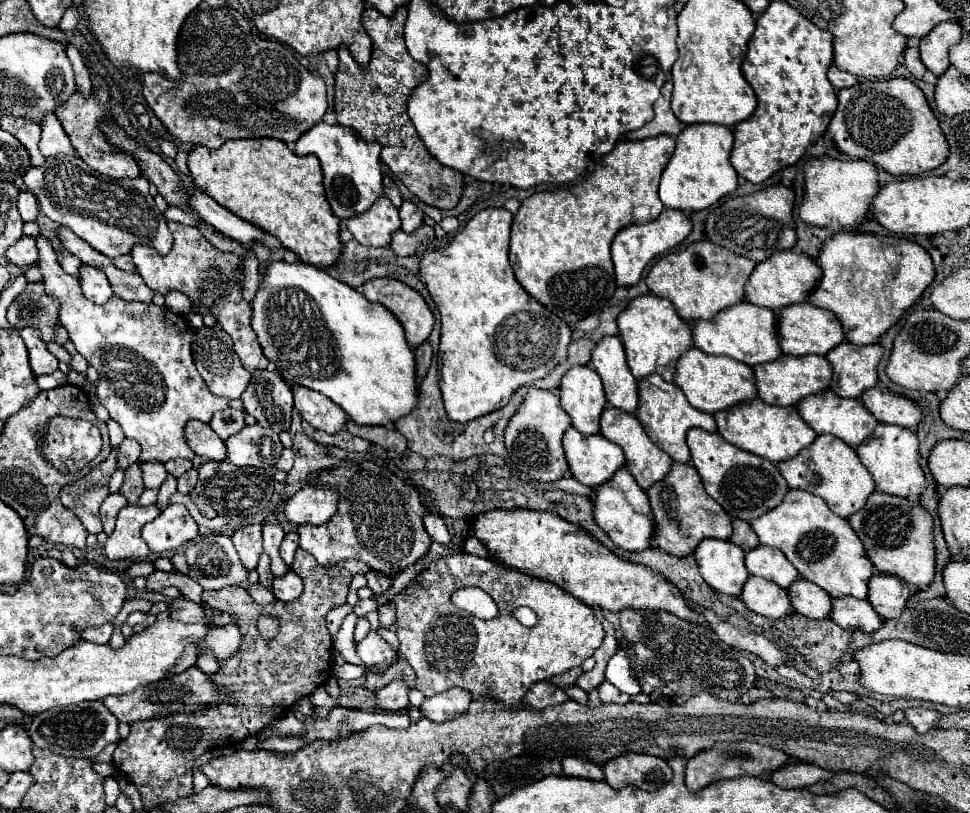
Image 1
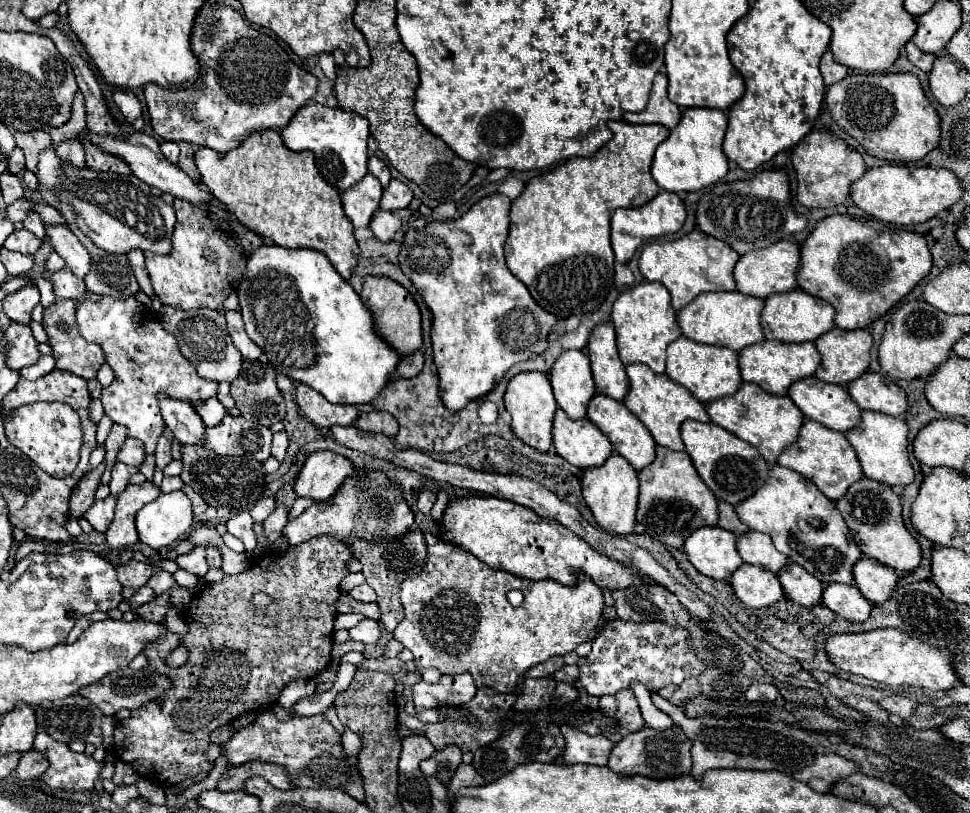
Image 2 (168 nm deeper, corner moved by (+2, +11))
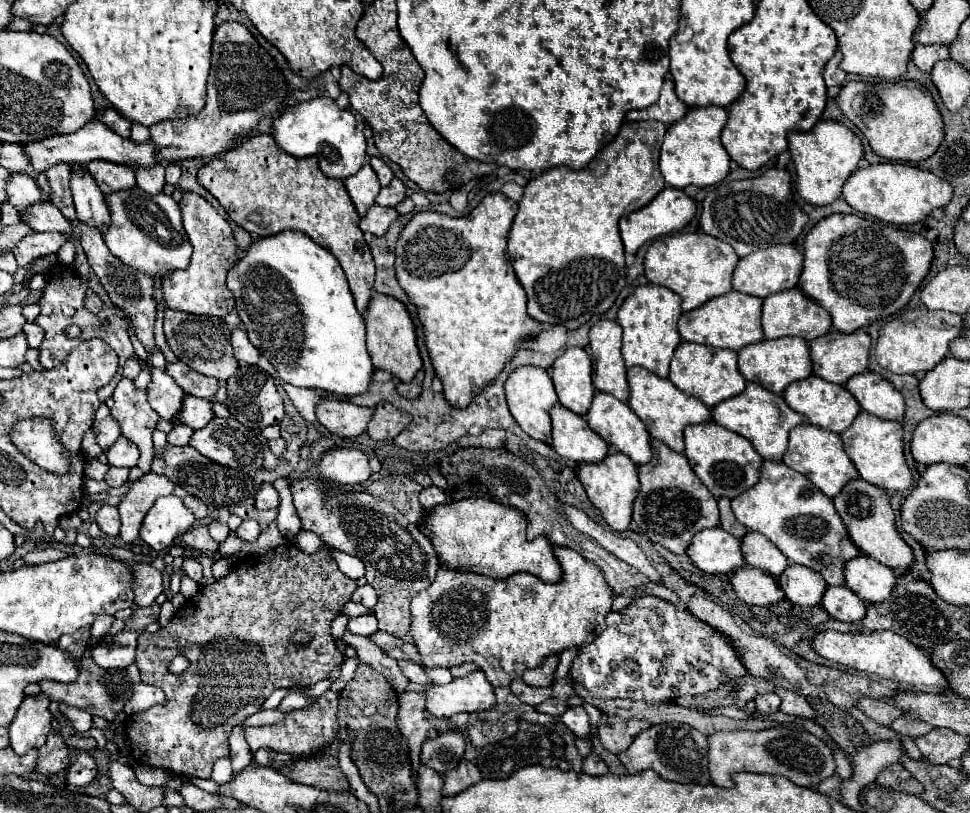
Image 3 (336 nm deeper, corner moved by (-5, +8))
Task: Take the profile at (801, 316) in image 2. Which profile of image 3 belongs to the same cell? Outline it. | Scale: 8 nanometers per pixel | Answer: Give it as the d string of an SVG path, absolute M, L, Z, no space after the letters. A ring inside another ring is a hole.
M800 288L784 290L780 294L770 294L762 302L762 330L764 338L782 338L782 336L800 336L806 342L828 334L832 328L832 318L822 306L816 306Z

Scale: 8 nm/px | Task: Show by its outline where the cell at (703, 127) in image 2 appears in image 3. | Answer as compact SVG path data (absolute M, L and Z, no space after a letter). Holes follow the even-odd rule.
M704 106L704 108L690 108L682 120L668 126L668 130L664 134L662 150L660 150L660 170L662 170L662 176L664 176L668 186L686 188L686 186L694 184L694 186L704 188L704 186L712 186L712 184L726 178L726 174L730 172L730 156L726 154L726 150L724 150L724 146L720 142L720 132L722 132L722 128L726 124L726 118L728 118L726 108Z

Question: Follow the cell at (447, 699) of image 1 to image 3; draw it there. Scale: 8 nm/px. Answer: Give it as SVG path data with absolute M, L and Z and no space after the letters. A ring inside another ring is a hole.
M472 672L464 678L454 678L450 684L426 690L426 710L434 718L450 718L458 712L490 710L496 704L494 688L484 678L484 672Z

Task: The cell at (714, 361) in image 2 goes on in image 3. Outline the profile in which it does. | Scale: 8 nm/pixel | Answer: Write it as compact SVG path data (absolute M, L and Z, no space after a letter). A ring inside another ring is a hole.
M680 342L678 344L678 348L674 352L674 358L670 362L670 376L668 378L678 390L698 398L708 408L714 408L722 400L740 394L744 390L744 386L746 386L746 380L738 370L734 350L712 348L712 346L690 344L690 342Z

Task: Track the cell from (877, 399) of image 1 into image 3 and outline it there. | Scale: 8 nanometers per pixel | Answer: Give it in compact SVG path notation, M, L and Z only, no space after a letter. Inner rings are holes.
M862 372L846 382L848 392L856 398L864 412L870 412L884 420L902 420L904 398L902 394L882 376L874 372Z

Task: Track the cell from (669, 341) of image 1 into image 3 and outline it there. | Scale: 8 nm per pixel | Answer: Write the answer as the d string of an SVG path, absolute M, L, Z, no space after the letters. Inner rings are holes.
M646 284L638 286L620 306L618 310L618 324L624 330L622 336L622 358L626 366L642 366L660 378L668 376L668 366L674 354L674 348L680 344L678 334L678 318L682 316L680 298L672 290L664 286Z

